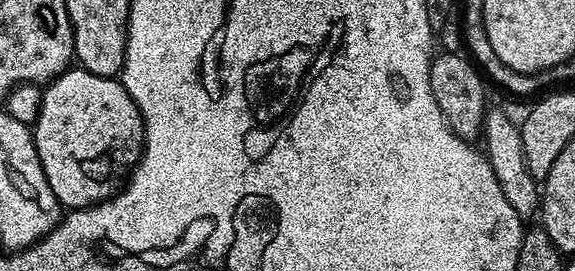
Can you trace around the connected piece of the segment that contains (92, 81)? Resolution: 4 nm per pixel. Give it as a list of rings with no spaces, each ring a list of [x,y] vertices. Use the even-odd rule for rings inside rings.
[[[67,68],[42,91],[40,112],[32,127],[36,152],[48,184],[66,208],[95,206],[113,198],[120,189],[114,179],[114,162],[137,163],[142,157],[142,117],[117,77],[105,78],[81,68]]]

